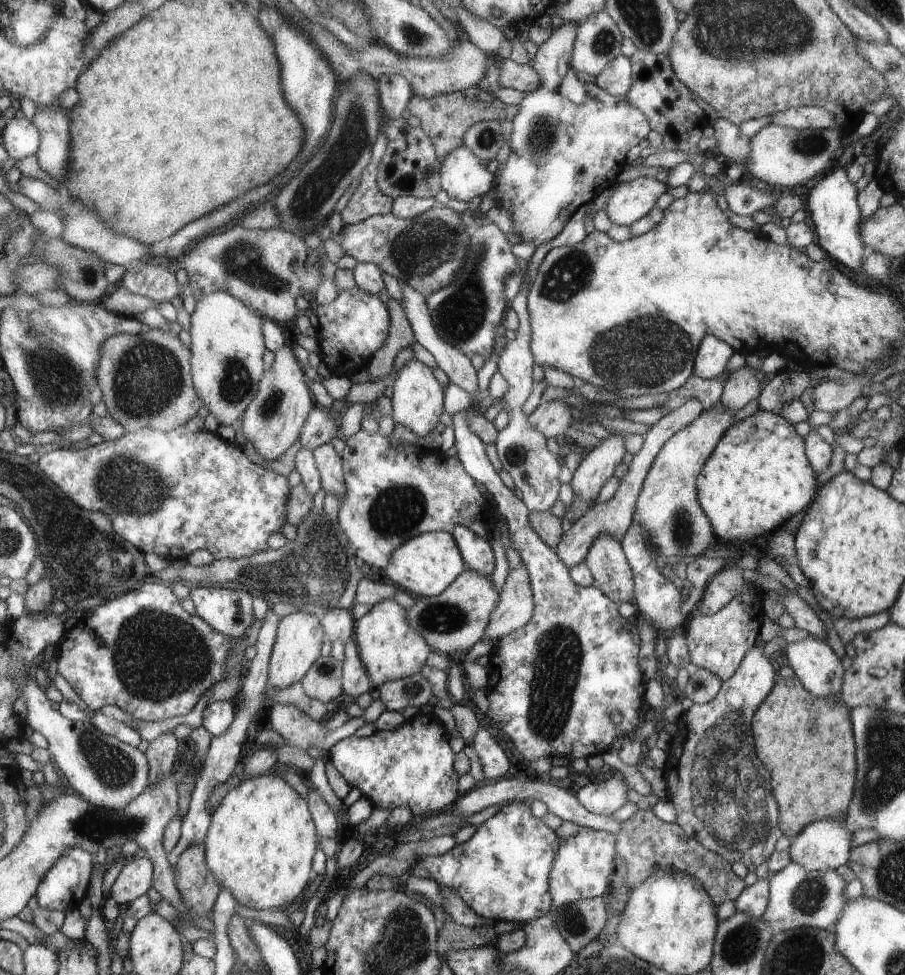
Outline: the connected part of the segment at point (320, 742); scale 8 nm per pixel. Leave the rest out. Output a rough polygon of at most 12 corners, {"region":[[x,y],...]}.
{"region":[[273,703],[270,724],[290,746],[329,752],[364,725],[353,718],[335,730],[296,704]]}

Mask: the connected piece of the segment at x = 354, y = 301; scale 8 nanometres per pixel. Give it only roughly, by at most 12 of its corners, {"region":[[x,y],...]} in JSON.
{"region":[[354,286],[313,303],[321,360],[332,375],[367,369],[390,316]]}

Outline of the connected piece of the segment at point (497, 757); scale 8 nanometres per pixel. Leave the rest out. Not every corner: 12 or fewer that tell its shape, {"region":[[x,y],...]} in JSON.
{"region":[[480,726],[472,740],[485,778],[504,779],[511,762]]}

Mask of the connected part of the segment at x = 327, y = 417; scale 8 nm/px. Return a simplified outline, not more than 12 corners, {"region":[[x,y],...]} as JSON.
{"region":[[326,408],[308,414],[300,444],[308,450],[341,436]]}

